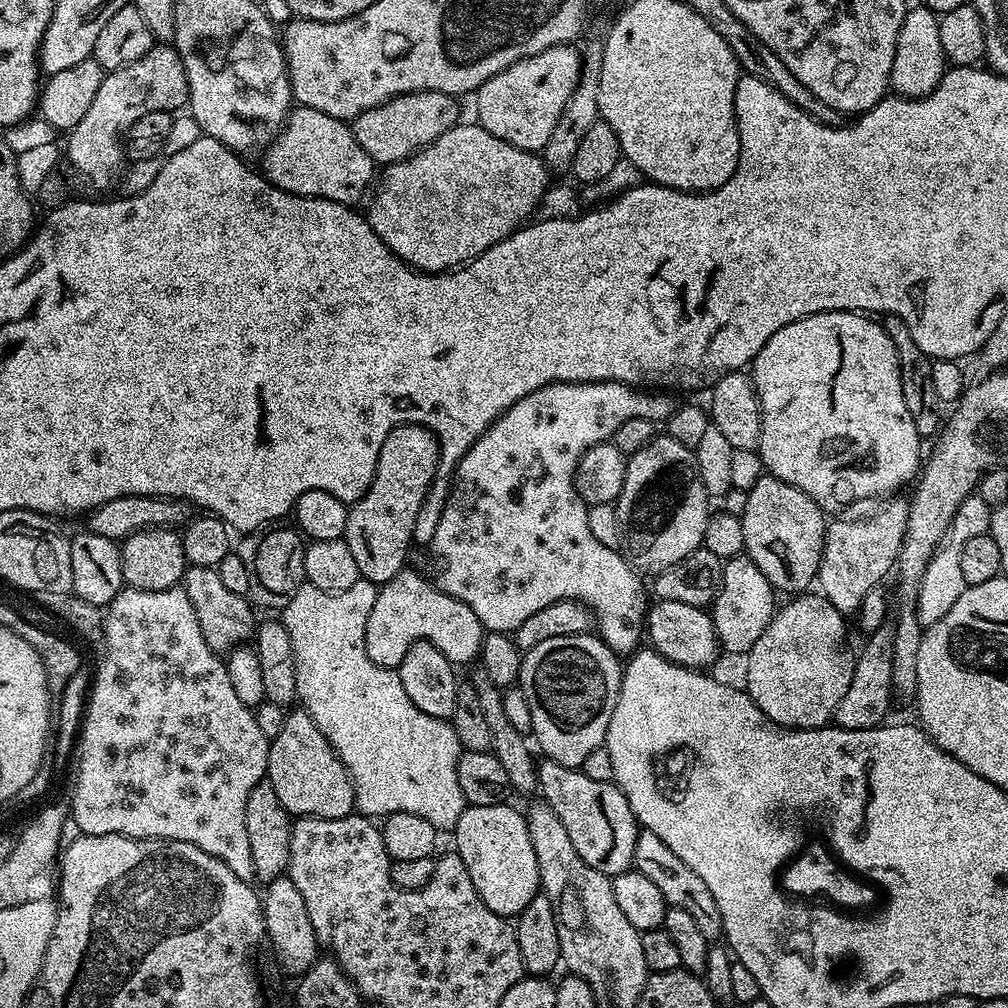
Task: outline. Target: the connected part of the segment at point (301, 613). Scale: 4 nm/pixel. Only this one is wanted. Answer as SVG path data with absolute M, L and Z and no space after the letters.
M361 579L337 593L305 582L287 597L282 622L290 634L290 646L294 646L296 694L318 730L331 744L340 744L337 755L348 752L348 760L372 760L372 818L383 818L392 812L418 814L418 818L426 818L441 833L451 833L466 807L462 786L458 786L458 758L462 749L448 720L420 712L410 702L399 671L370 662L364 635L377 589L377 585Z

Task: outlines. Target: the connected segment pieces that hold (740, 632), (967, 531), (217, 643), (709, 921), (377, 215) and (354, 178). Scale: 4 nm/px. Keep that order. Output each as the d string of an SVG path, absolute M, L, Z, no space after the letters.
M747 554L732 557L724 566L722 582L716 599L710 605L710 615L714 622L716 639L725 653L743 657L762 638L766 626L770 626L773 616L778 611L778 593L771 582L754 566Z
M978 494L966 497L962 506L958 506L944 543L930 558L930 566L926 566L926 574L922 574L922 586L918 590L918 606L916 607L920 625L927 626L938 622L964 593L966 585L962 578L962 562L960 561L962 546L970 538L983 536L991 529L993 511L994 509L989 504L982 502L982 498Z
M191 566L185 571L182 586L194 606L194 614L198 618L198 626L202 626L202 638L206 638L206 646L217 654L228 654L247 645L255 637L258 619L245 597L234 594L228 589L222 578L218 578L215 568Z
M647 830L637 831L632 863L635 871L646 874L646 878L650 878L650 882L654 882L658 890L662 890L662 898L666 898L669 906L686 910L686 914L694 918L698 930L702 930L709 942L721 939L724 923L720 917L718 902L714 902L714 894L710 894L706 882L702 882L702 878L698 878L698 874L694 874L694 870L690 870L690 866L686 866L686 862L682 862L682 858L678 858L678 854L674 854L670 846L666 846L666 842L658 838L658 834Z
M478 122L464 123L456 123L446 130L446 134L434 138L434 142L418 149L412 156L387 165L381 176L379 173L376 193L375 188L371 193L372 201L371 196L367 201L366 219L374 234L378 234L385 246L413 270L435 274L455 270L469 260L475 260L521 227L529 219L527 216L537 211L550 187L550 173L537 153L494 138L494 134Z
M303 106L289 111L283 128L264 149L262 159L264 179L295 196L317 196L352 206L355 200L365 199L374 180L370 154L358 146L351 127L343 120L330 118L330 114L322 114L322 110Z

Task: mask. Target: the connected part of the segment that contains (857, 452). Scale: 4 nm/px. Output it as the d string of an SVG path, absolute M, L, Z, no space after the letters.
M819 312L790 322L790 326L782 326L782 330L778 330L774 338L770 338L766 346L762 346L762 350L758 350L750 365L750 379L756 387L756 397L760 399L762 434L758 451L767 475L777 476L782 482L802 490L802 494L810 497L818 507L824 509L825 513L836 514L832 512L854 503L855 500L868 500L871 496L891 497L899 493L896 491L903 484L911 485L917 479L922 468L922 452L920 456L922 437L918 434L918 430L914 430L910 410L906 410L906 398L902 398L902 374L898 366L898 350L894 342L890 342L879 319L859 312Z

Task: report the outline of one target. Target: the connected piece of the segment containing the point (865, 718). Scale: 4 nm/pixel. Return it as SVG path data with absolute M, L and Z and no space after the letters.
M885 626L867 637L860 656L855 657L854 674L850 678L850 690L842 694L842 702L838 702L834 717L835 727L846 730L866 730L879 728L885 723L884 715L888 706L894 702L892 690L892 628Z

